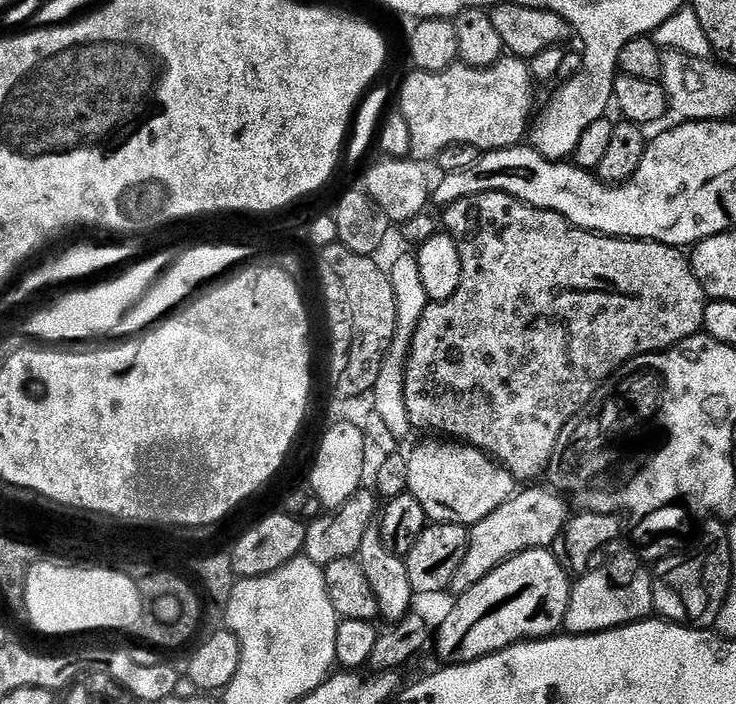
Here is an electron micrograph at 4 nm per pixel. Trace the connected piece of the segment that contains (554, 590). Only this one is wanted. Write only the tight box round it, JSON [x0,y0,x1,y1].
[434,548,570,666]

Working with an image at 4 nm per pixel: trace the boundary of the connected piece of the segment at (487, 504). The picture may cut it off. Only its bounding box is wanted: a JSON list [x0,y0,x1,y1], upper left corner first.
[407,438,518,527]

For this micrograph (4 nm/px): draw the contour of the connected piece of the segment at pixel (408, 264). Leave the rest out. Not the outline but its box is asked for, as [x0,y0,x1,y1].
[370,255,429,438]

